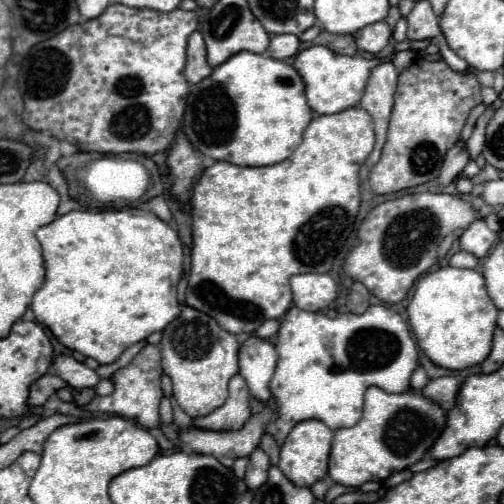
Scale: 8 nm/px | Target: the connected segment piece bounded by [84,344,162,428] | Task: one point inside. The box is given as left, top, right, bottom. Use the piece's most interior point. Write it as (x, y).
(137, 393)

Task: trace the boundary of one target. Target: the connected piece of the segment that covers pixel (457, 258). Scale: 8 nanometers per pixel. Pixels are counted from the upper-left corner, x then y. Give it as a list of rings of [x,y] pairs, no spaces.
[[[456,252],[452,258],[450,258],[450,264],[454,268],[476,268],[478,264],[478,258],[474,254],[468,254],[468,252]]]

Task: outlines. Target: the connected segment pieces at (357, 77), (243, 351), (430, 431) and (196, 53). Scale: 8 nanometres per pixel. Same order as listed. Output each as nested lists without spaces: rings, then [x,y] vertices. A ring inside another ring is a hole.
[[[310,46],[306,50],[300,50],[294,56],[294,68],[302,76],[306,84],[306,100],[308,106],[316,114],[336,114],[340,110],[352,108],[360,102],[366,80],[370,76],[370,70],[378,64],[378,58],[366,60],[366,58],[356,58],[356,56],[344,56],[328,50],[326,46]]]
[[[250,334],[238,350],[240,376],[246,380],[250,394],[258,400],[268,400],[268,382],[272,380],[276,368],[276,348],[270,340],[256,338]]]
[[[372,386],[364,394],[364,414],[360,422],[334,432],[328,476],[350,488],[360,488],[370,480],[384,482],[392,472],[406,470],[420,462],[444,432],[446,420],[446,412],[440,410],[436,402],[428,402],[420,392],[388,394]]]
[[[194,32],[188,38],[188,60],[186,60],[184,76],[190,84],[196,84],[202,78],[206,78],[208,74],[212,74],[212,68],[206,62],[206,44],[202,40],[202,34]]]

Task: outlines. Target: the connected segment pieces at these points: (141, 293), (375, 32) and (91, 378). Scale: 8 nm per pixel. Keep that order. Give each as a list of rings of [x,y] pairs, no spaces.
[[[135,208],[72,210],[48,226],[38,228],[36,238],[42,246],[46,278],[34,294],[32,312],[66,348],[100,364],[112,364],[126,348],[148,338],[152,332],[164,330],[180,314],[176,284],[182,276],[184,250],[178,232],[156,214]]]
[[[376,22],[376,24],[370,24],[356,32],[356,46],[358,46],[358,50],[378,54],[390,42],[390,38],[392,38],[392,32],[390,32],[388,24]]]
[[[60,354],[54,358],[54,372],[72,388],[82,390],[82,388],[94,388],[100,382],[100,376],[88,368],[86,364],[74,360],[72,356]]]

